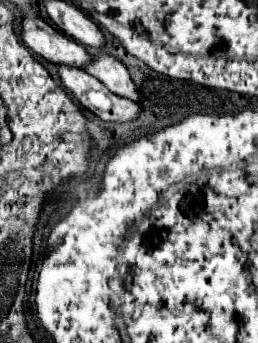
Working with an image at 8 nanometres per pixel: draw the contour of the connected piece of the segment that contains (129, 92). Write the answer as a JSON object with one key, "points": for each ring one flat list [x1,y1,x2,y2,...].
{"points":[[102,54,102,56,94,56,92,62,88,64,88,68,84,68,88,74,92,74,94,78,98,78,110,92,114,92,116,96,128,98,138,102,140,94,126,70,126,66,116,60,110,54]]}

